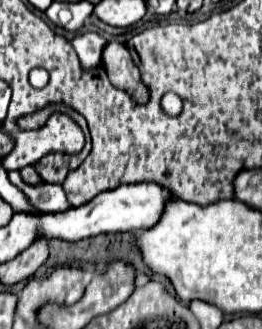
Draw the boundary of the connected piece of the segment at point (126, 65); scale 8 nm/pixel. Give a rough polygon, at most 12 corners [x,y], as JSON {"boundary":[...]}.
{"boundary":[[107,43],[103,69],[135,103],[149,101],[137,65],[121,43]]}

